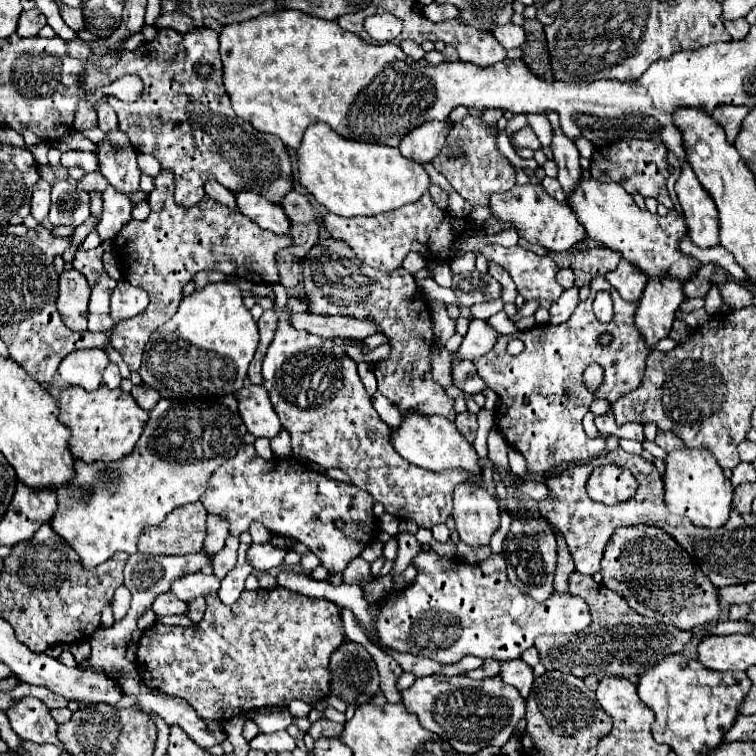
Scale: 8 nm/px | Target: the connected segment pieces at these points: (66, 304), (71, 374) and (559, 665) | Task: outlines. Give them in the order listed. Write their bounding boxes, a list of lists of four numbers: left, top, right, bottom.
[[57,269,91,331],[59,349,109,391],[535,571,695,681]]

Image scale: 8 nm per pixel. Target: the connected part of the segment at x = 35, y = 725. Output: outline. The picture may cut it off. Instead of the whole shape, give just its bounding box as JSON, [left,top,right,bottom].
[5,697,59,745]

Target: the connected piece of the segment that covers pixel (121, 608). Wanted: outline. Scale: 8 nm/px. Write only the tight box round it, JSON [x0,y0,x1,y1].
[111,585,131,621]

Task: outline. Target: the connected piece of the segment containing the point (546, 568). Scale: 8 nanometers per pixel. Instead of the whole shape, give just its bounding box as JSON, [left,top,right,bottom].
[503,519,557,601]

